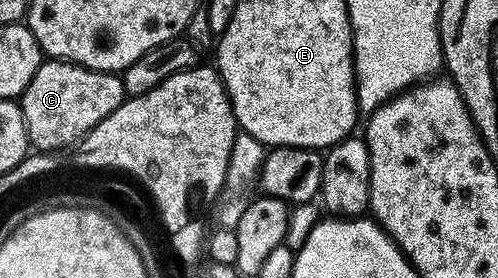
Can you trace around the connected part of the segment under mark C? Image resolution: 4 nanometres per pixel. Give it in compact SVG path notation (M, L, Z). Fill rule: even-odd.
M48 58L38 66L18 103L26 122L29 145L40 152L51 152L83 140L91 128L118 110L125 99L124 82L117 73L95 72L81 64Z

